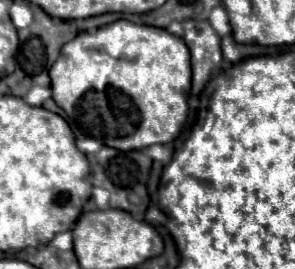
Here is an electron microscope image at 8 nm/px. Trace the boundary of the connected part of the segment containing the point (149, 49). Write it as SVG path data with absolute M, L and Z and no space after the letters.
M116 20L93 32L79 33L62 46L60 58L50 68L54 102L78 124L80 132L102 140L116 150L140 150L152 144L172 142L188 116L186 92L190 90L190 50L186 42L164 28Z

